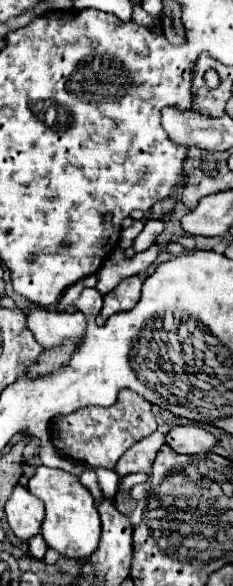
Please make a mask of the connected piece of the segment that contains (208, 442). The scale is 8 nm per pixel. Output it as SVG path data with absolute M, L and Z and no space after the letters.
M175 426L165 434L165 444L177 454L203 454L215 446L215 438L199 426Z

